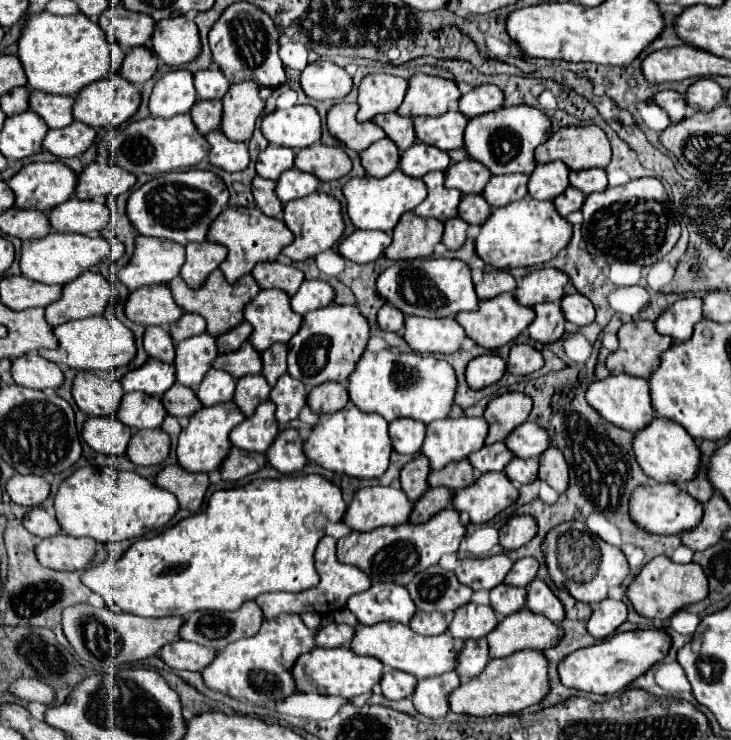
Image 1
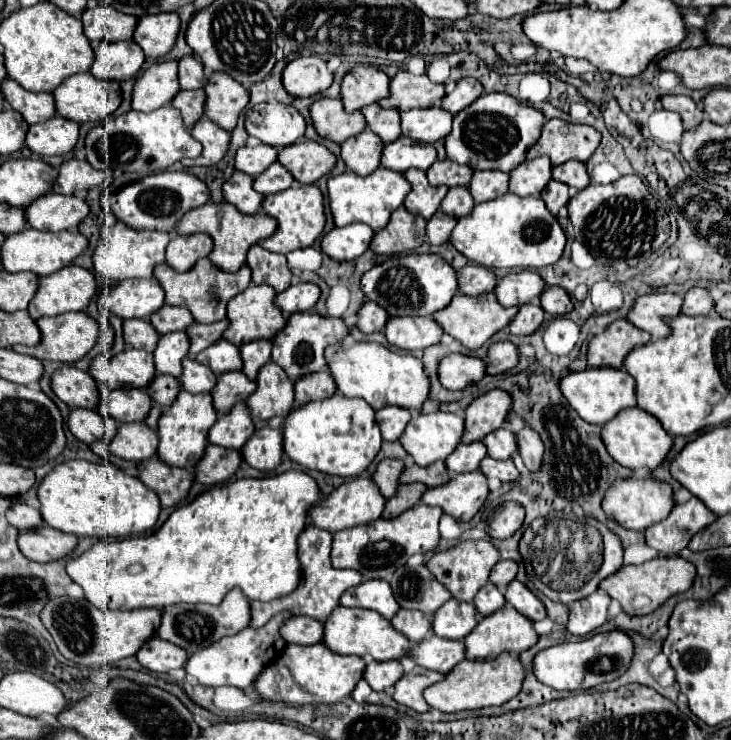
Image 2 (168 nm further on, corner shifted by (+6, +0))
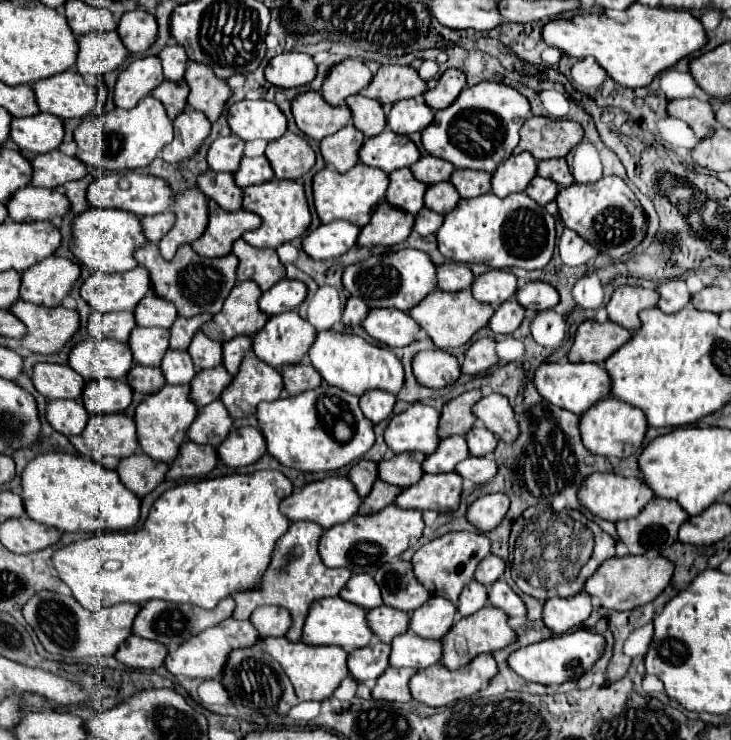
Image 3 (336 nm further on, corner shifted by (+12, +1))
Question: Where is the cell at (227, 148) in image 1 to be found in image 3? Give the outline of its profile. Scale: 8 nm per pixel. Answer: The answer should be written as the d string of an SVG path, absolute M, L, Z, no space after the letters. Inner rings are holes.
M186 106L174 118L174 140L164 146L164 152L160 156L166 162L182 162L198 150L198 146L204 142L208 134L210 134L208 118L202 112Z

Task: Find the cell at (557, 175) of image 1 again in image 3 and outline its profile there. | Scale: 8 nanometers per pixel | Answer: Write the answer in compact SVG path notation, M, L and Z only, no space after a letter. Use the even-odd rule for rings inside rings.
M530 152L510 156L492 172L492 190L498 198L506 198L512 192L524 192L530 180L536 176L536 160Z

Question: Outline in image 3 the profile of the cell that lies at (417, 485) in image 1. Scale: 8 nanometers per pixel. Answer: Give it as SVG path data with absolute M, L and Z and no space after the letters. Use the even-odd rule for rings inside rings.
M360 460L348 472L348 480L356 486L356 492L358 492L360 498L368 496L376 478L378 478L376 476L376 462L370 462L370 460Z

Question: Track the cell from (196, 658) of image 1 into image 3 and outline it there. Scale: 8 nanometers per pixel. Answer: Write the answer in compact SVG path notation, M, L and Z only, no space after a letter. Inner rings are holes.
M128 636L114 658L130 668L158 668L162 666L166 654L168 648L164 644L156 644L154 640L144 640L140 636Z

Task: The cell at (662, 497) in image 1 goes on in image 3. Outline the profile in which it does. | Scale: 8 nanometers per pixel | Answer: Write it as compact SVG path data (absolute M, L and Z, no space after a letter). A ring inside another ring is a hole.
M594 472L584 480L584 484L578 490L580 504L594 516L610 522L626 520L640 514L640 508L644 508L646 500L652 500L652 498L654 498L652 492L648 492L648 488L640 484L640 478L624 478L614 472Z

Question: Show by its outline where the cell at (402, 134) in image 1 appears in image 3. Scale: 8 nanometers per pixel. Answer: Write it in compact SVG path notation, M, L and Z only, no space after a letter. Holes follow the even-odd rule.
M356 94L356 96L348 96L346 104L352 112L352 124L364 136L376 136L376 132L382 132L386 128L386 114L380 102Z

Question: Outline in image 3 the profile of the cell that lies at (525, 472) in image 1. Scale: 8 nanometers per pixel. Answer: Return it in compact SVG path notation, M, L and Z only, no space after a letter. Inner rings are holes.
M468 456L466 460L462 460L458 466L456 466L456 472L462 476L462 478L468 478L472 480L474 484L484 484L488 480L492 480L492 476L496 474L496 462L492 456Z

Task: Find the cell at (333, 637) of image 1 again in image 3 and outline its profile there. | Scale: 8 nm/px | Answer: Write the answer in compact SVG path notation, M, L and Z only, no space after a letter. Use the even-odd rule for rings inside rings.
M258 606L252 612L250 622L262 638L264 636L284 636L284 632L288 632L288 624L292 624L288 612L284 612L284 608L280 606Z

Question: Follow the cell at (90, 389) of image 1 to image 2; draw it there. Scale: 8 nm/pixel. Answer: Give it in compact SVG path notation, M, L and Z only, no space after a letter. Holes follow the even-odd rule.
M64 365L52 375L52 389L70 407L98 409L100 407L100 389L96 379L76 367Z

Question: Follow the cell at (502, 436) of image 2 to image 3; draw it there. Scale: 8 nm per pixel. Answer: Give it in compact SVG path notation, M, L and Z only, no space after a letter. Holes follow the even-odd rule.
M474 426L466 434L466 442L468 442L468 450L470 450L472 456L486 456L486 454L494 452L498 438L492 432L488 432L488 428Z

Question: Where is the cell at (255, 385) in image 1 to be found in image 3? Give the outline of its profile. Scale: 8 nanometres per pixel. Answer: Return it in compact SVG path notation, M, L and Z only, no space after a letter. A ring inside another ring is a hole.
M224 366L208 368L196 372L196 376L190 382L190 400L196 404L196 408L202 408L204 404L210 404L212 400L220 398L220 392L232 382L232 376Z

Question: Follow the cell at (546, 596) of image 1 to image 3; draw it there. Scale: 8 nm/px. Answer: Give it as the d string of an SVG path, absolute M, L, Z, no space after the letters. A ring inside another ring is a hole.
M498 580L490 586L488 592L488 602L500 610L504 610L508 616L526 616L526 606L524 602L518 598L518 594L504 582Z

